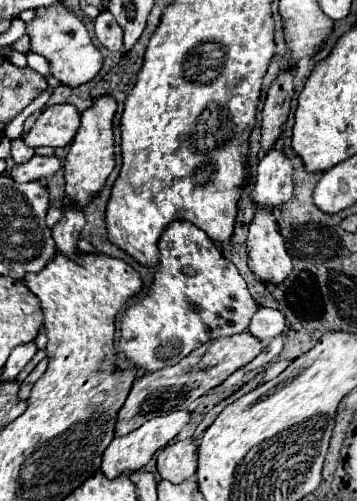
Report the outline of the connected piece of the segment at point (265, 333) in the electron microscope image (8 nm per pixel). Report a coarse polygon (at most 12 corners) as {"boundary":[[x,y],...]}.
{"boundary":[[259,307],[249,333],[269,343],[285,329],[281,311]]}

